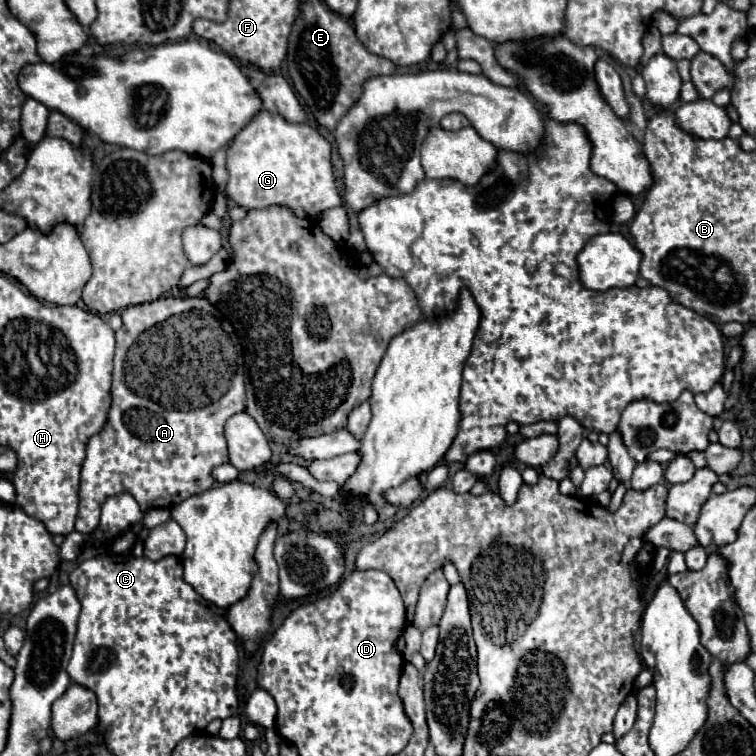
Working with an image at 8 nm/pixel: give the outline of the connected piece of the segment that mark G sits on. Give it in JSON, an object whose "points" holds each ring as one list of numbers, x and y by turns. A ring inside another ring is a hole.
{"points":[[259,111,257,117,245,127,227,149,227,189,225,195,243,209,267,209,271,205,287,205,297,217,319,217,325,209,341,205,339,191,335,187,335,175,331,165,329,141,309,125,293,125,283,117]]}

